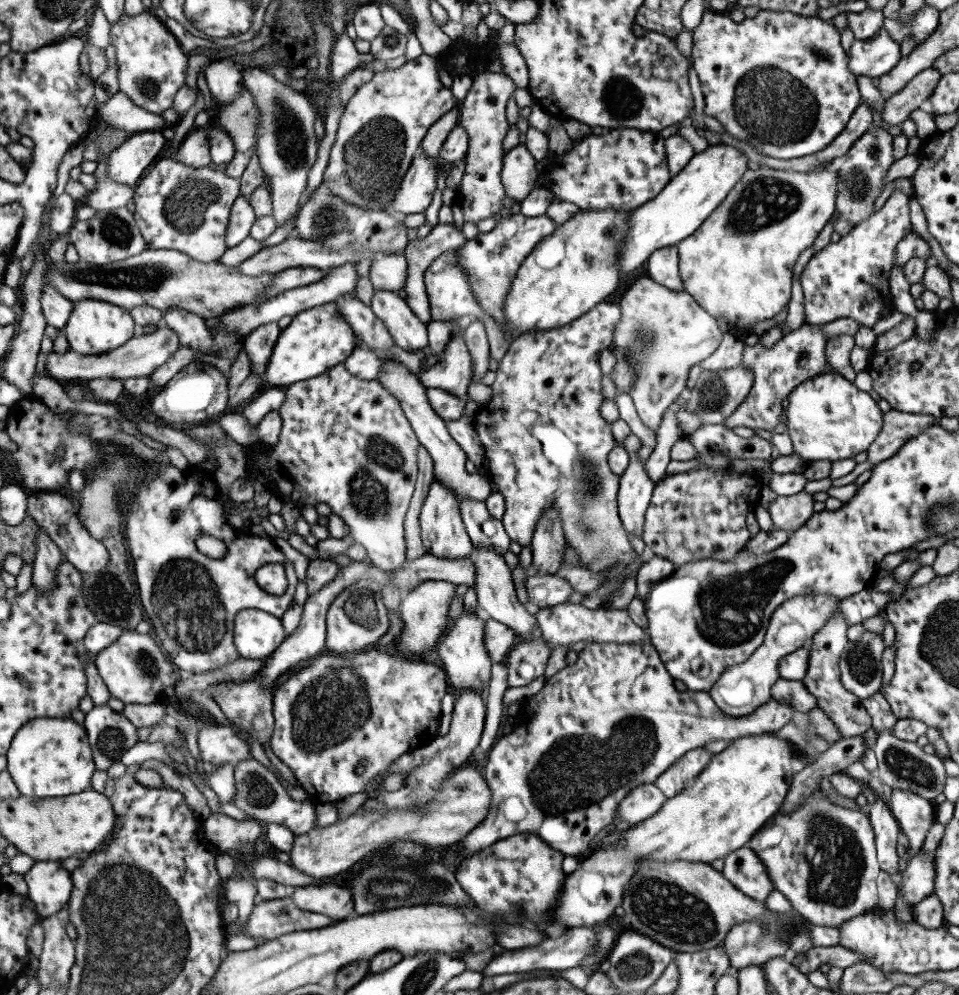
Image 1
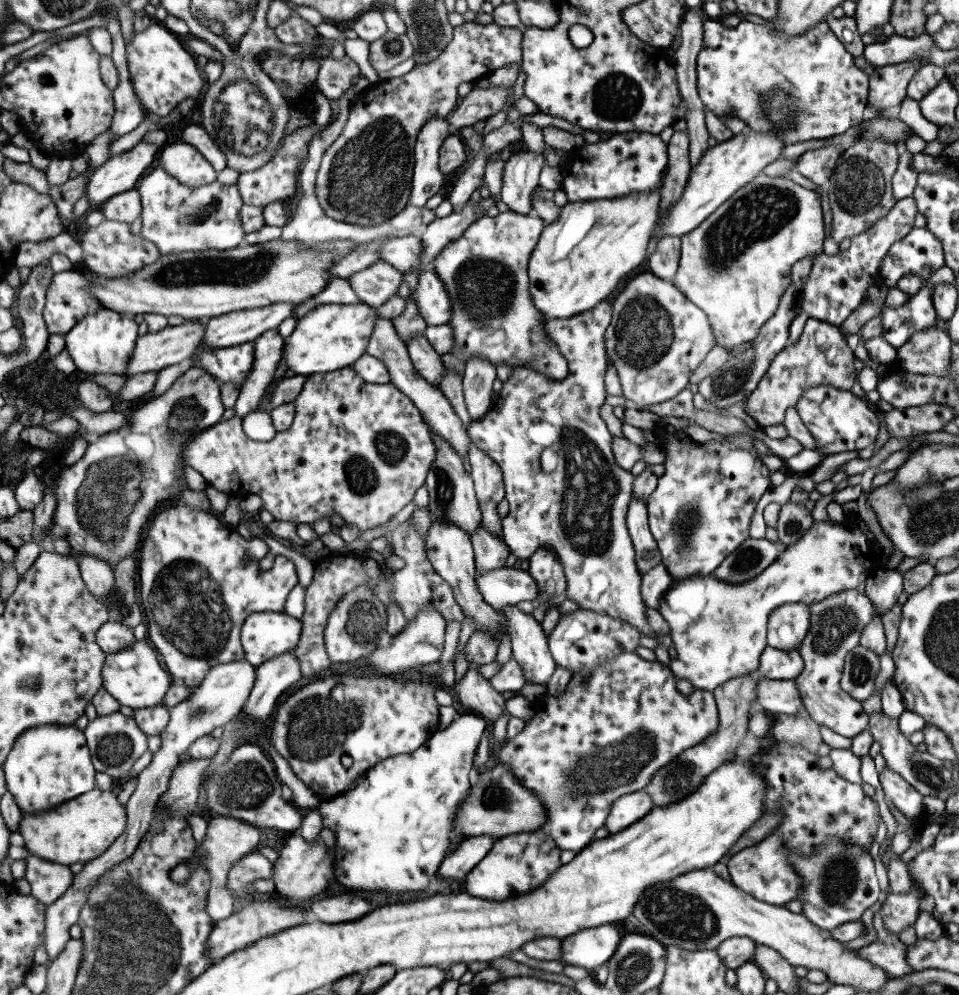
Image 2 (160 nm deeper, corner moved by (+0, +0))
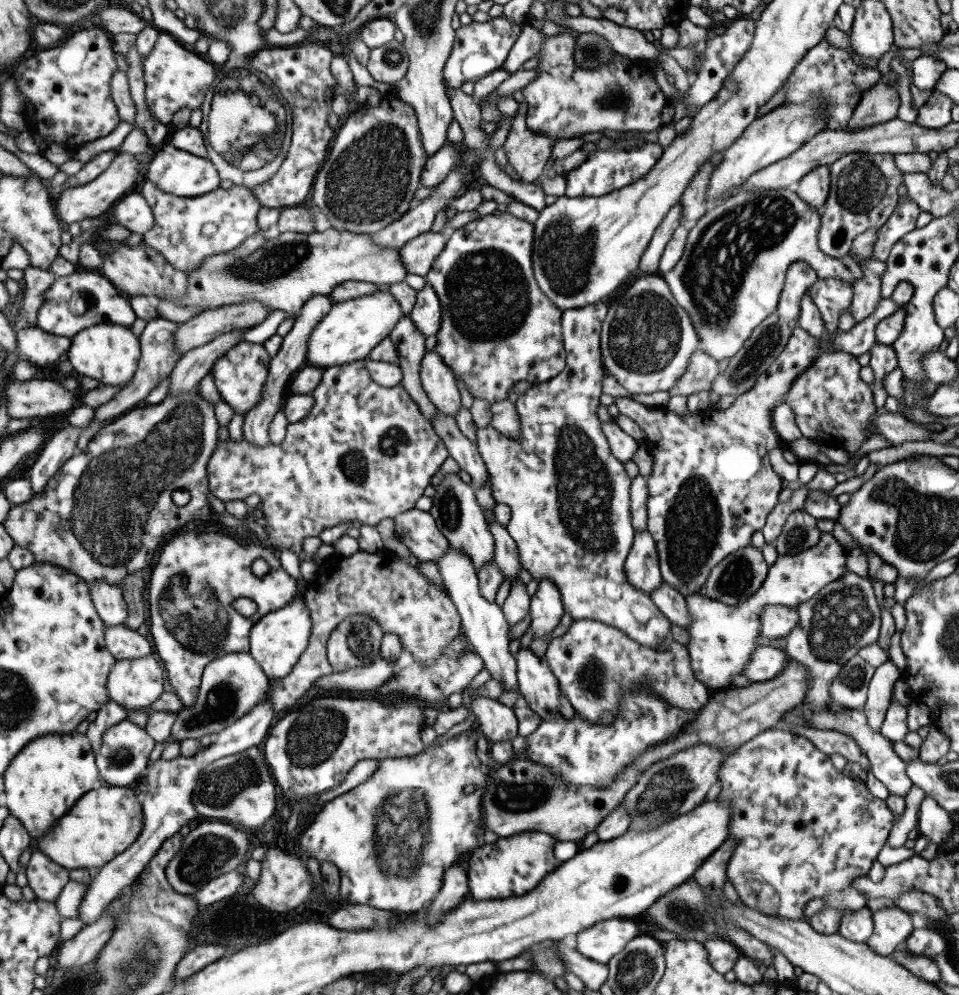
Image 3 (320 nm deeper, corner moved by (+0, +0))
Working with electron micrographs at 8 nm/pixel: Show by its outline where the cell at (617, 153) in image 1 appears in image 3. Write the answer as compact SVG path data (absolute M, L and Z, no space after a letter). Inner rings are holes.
M648 141L639 147L633 147L630 151L625 151L620 146L605 150L590 147L587 158L578 166L565 172L564 195L567 198L598 197L627 186L647 174L661 153L662 149L658 143L654 144Z

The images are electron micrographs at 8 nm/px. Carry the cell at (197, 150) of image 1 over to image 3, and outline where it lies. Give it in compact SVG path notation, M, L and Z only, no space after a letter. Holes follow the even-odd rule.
M171 144L162 145L151 153L149 166L147 166L146 180L155 183L160 190L167 194L177 195L183 198L199 197L219 187L220 178L210 160L198 155L189 154L189 151L181 150Z

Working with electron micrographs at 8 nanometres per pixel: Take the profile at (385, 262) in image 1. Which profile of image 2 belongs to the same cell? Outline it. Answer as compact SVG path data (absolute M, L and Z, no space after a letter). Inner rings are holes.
M379 260L346 279L361 303L377 307L396 292L402 274L390 264Z

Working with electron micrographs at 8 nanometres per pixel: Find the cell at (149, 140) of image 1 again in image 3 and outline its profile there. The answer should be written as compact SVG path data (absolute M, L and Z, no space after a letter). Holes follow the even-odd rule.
M119 152L114 161L109 165L109 168L103 171L103 174L100 174L95 180L64 190L57 199L57 210L60 211L61 220L65 221L68 226L81 222L85 218L91 219L95 218L95 216L101 216L103 212L111 210L116 202L125 197L127 192L135 186L139 163L138 155Z

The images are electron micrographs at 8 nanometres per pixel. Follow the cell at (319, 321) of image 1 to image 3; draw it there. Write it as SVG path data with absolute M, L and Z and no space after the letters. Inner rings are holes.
M388 286L363 296L332 303L329 312L322 315L319 323L315 323L317 326L309 332L305 359L310 366L323 369L367 359L371 350L383 338L388 337L403 316L398 306L399 303L393 298Z

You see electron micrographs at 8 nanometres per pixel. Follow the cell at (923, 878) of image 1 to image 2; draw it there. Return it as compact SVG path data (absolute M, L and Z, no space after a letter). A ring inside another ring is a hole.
M915 884L908 892L889 894L878 910L883 928L897 937L899 931L911 927L920 911L919 899L922 896L921 890Z

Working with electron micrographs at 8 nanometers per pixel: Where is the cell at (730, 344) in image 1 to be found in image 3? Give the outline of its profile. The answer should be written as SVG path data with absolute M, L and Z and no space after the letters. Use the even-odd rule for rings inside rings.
M703 350L693 352L684 368L683 376L677 384L671 386L671 390L668 392L668 401L665 404L667 410L675 411L681 416L686 415L686 397L691 393L711 391L711 383L717 377L718 367L717 362Z

